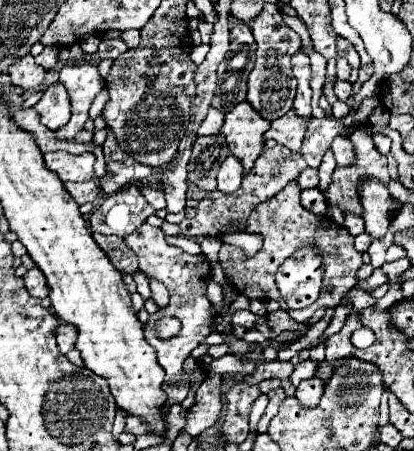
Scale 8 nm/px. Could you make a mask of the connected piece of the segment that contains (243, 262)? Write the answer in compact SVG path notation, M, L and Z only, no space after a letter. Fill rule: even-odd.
M291 181L291 183L287 183L277 195L273 195L273 197L261 201L261 203L255 207L255 211L251 211L251 215L249 215L249 219L247 219L247 225L245 225L245 231L247 231L247 233L257 233L257 235L263 237L263 247L261 247L253 257L245 255L243 249L239 249L239 247L235 247L235 245L229 245L229 243L223 243L223 247L221 247L221 251L219 251L219 263L221 263L221 267L223 267L225 275L227 275L227 279L231 281L231 285L233 285L240 294L245 295L245 297L249 299L275 300L280 303L282 309L267 316L268 324L271 331L273 331L273 339L275 339L281 331L291 331L291 333L295 333L297 337L301 337L301 335L305 333L305 329L307 329L307 323L297 323L297 321L309 321L309 319L313 317L313 313L315 313L319 307L323 307L323 305L337 307L337 305L341 303L343 295L345 295L351 287L355 287L355 283L357 283L357 279L355 279L357 269L363 265L361 253L353 247L353 237L347 233L347 229L345 229L343 225L337 225L333 219L327 221L325 217L315 215L315 213L307 211L305 207L301 207L301 203L299 203L299 191L301 191L301 189L299 189L297 181ZM305 241L307 241L307 243L317 241L317 247L321 247L321 257L323 257L323 263L325 263L325 275L323 275L325 285L323 285L323 291L321 291L321 295L319 295L319 299L317 299L315 303L305 307L305 309L301 309L301 311L295 311L295 321L293 321L288 312L285 311L288 307L278 291L275 274L277 273L277 269L279 269L279 265L281 265L287 257L291 257L293 251L295 251L297 247L301 247Z

